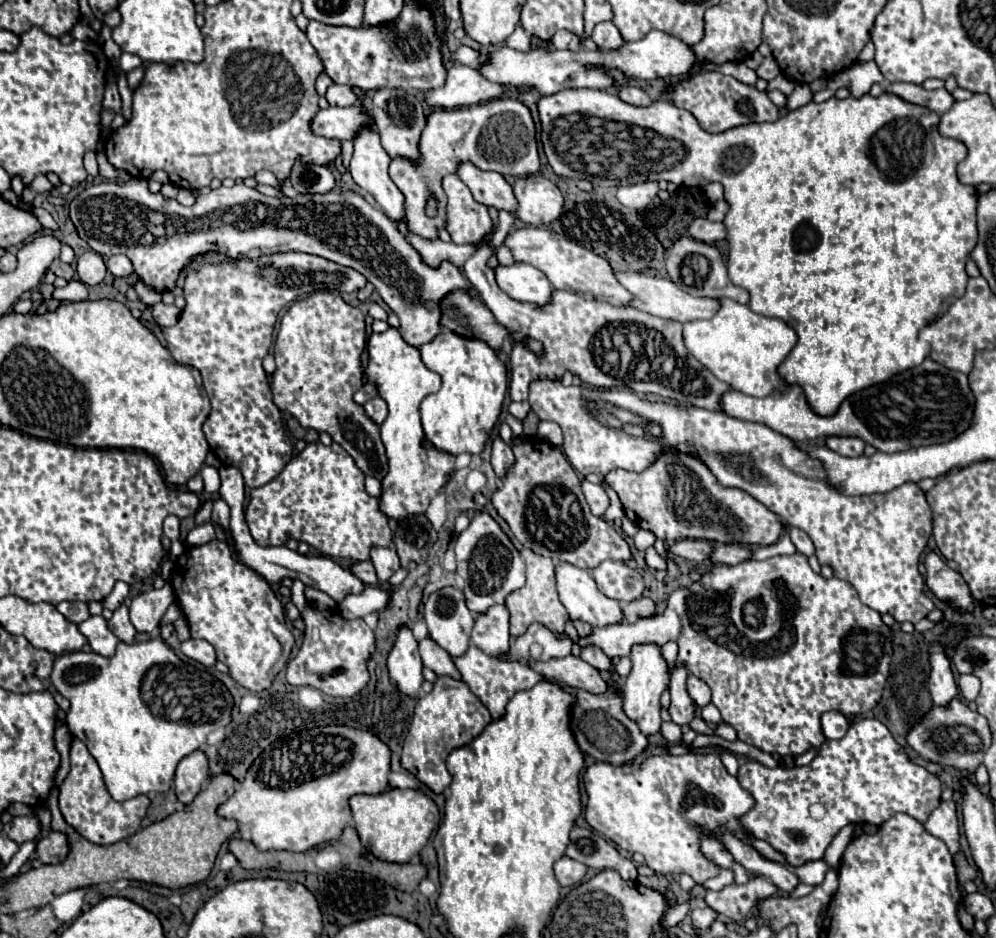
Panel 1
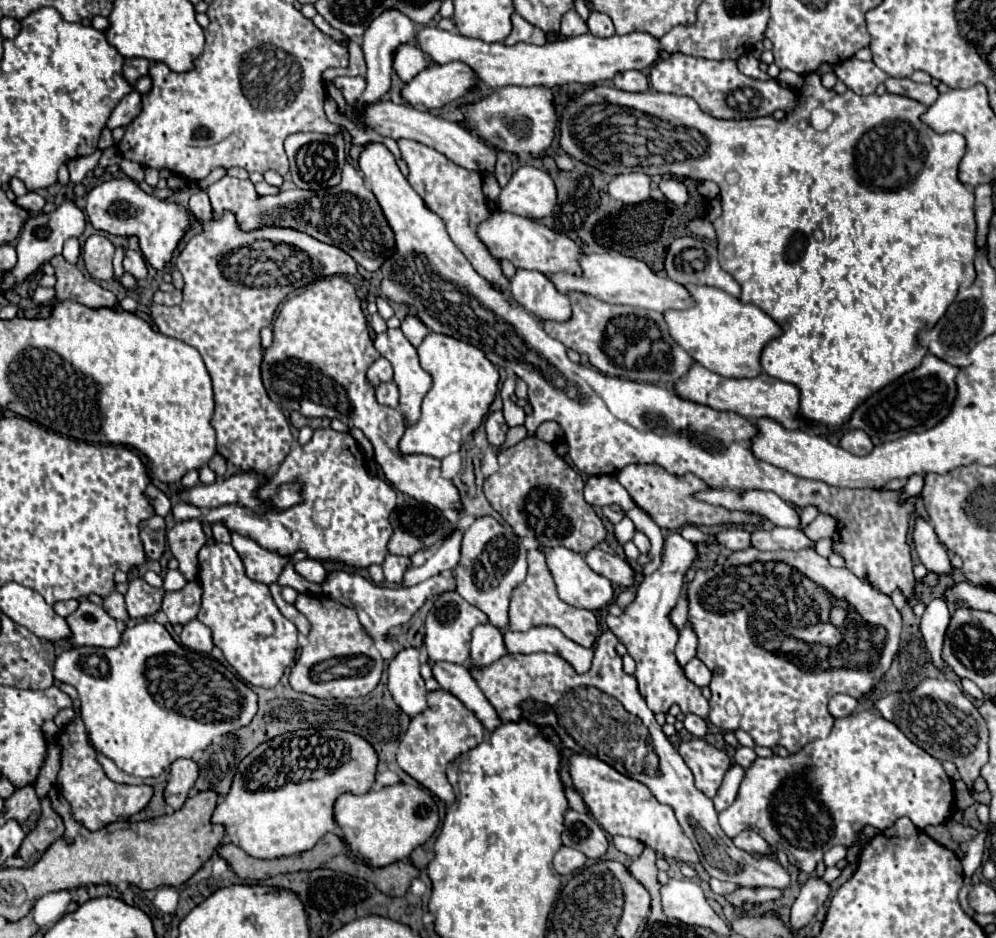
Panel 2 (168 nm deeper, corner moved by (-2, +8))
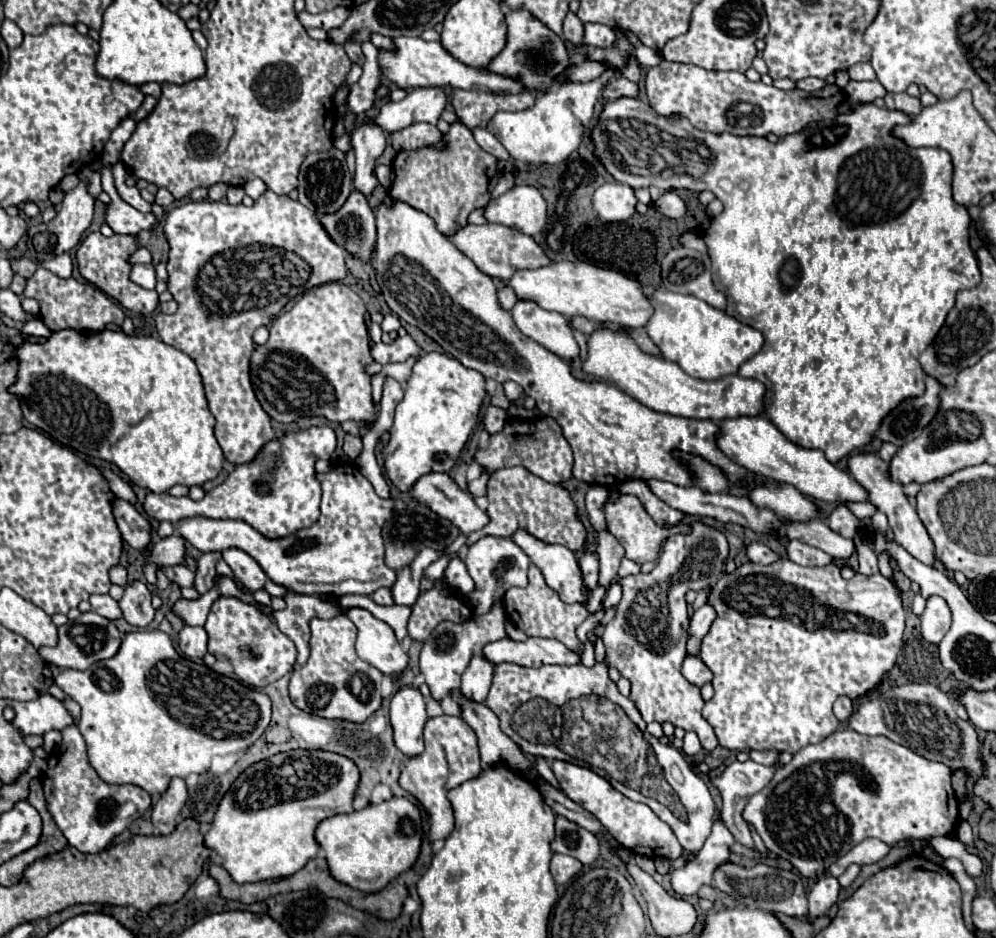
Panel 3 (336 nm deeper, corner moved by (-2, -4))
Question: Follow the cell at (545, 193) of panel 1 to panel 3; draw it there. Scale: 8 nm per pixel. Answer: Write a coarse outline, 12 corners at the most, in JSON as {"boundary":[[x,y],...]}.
{"boundary":[[518,185],[486,205],[486,219],[536,235],[548,209]]}

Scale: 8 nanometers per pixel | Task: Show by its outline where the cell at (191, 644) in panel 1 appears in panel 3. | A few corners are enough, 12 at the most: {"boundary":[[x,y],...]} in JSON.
{"boundary":[[184,627],[178,647],[184,655],[206,655],[204,627]]}

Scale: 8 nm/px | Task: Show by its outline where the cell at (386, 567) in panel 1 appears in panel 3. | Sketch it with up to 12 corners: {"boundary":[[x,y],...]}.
{"boundary":[[434,549],[396,573],[392,599],[396,605],[414,605],[424,569],[442,553]]}

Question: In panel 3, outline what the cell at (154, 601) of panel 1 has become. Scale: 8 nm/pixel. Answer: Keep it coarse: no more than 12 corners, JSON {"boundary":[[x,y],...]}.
{"boundary":[[126,585],[120,599],[124,619],[146,627],[156,615],[148,587]]}

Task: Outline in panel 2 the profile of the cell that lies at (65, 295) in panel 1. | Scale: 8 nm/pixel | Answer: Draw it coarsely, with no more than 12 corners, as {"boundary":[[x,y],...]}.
{"boundary":[[42,289],[32,293],[32,299],[36,305],[50,303],[54,297],[54,289]]}

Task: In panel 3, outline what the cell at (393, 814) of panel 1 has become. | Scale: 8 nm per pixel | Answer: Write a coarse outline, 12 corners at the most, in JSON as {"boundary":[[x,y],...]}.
{"boundary":[[392,797],[324,819],[338,881],[376,893],[416,863],[420,809]]}

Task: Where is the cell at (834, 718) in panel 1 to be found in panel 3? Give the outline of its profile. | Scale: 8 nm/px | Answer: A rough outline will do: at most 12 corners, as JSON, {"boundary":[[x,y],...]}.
{"boundary":[[838,697],[834,715],[840,723],[850,719],[854,707],[848,697]]}

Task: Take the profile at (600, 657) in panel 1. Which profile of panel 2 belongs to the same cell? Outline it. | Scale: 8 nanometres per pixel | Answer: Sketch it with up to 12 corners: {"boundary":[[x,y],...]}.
{"boundary":[[542,551],[510,599],[508,629],[558,627],[592,647],[598,621],[558,597]]}

